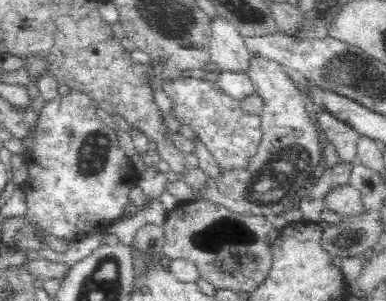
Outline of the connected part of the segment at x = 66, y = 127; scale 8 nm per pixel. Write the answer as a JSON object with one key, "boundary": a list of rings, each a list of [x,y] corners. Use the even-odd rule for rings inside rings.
{"boundary":[[[70,90],[64,97],[57,96],[44,105],[38,119],[32,149],[27,153],[28,181],[21,186],[25,193],[25,222],[42,231],[76,242],[87,234],[104,232],[114,220],[122,217],[129,203],[128,189],[134,187],[134,165],[122,149],[116,131],[104,124],[97,115],[97,104],[84,93]]]}

